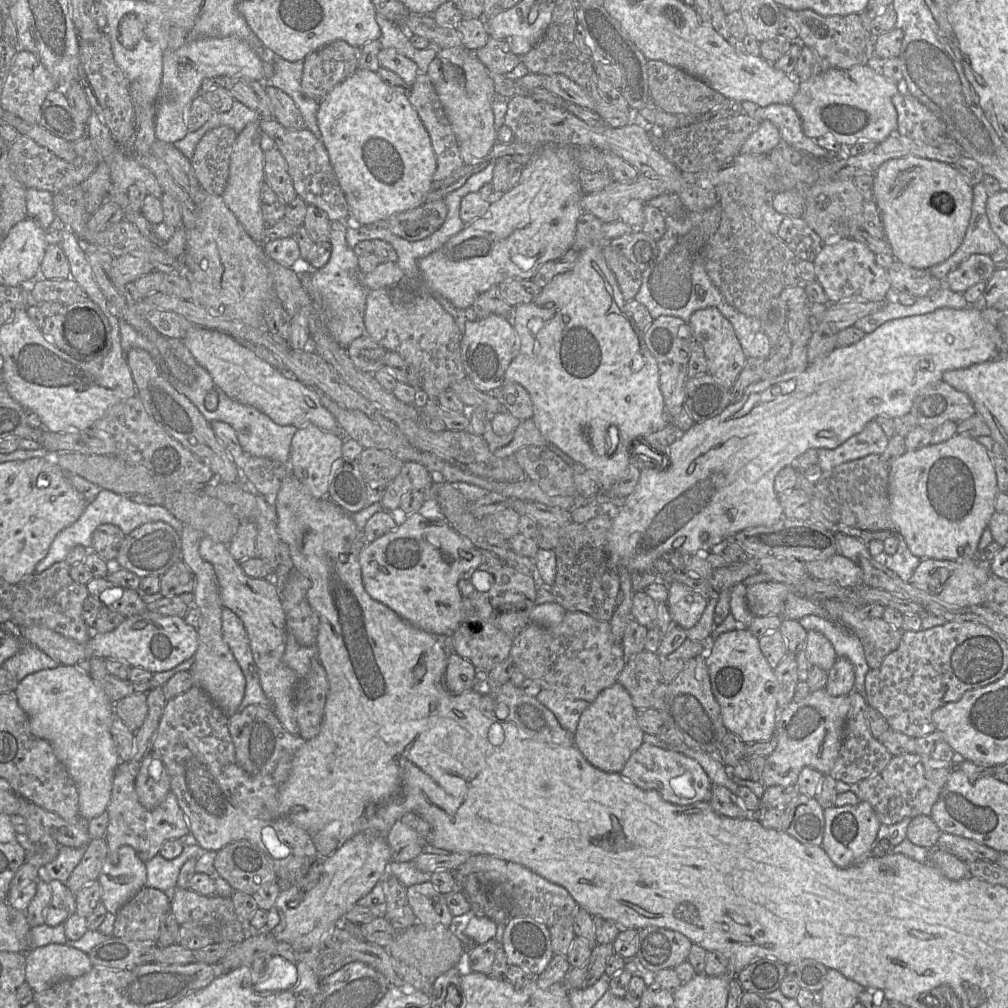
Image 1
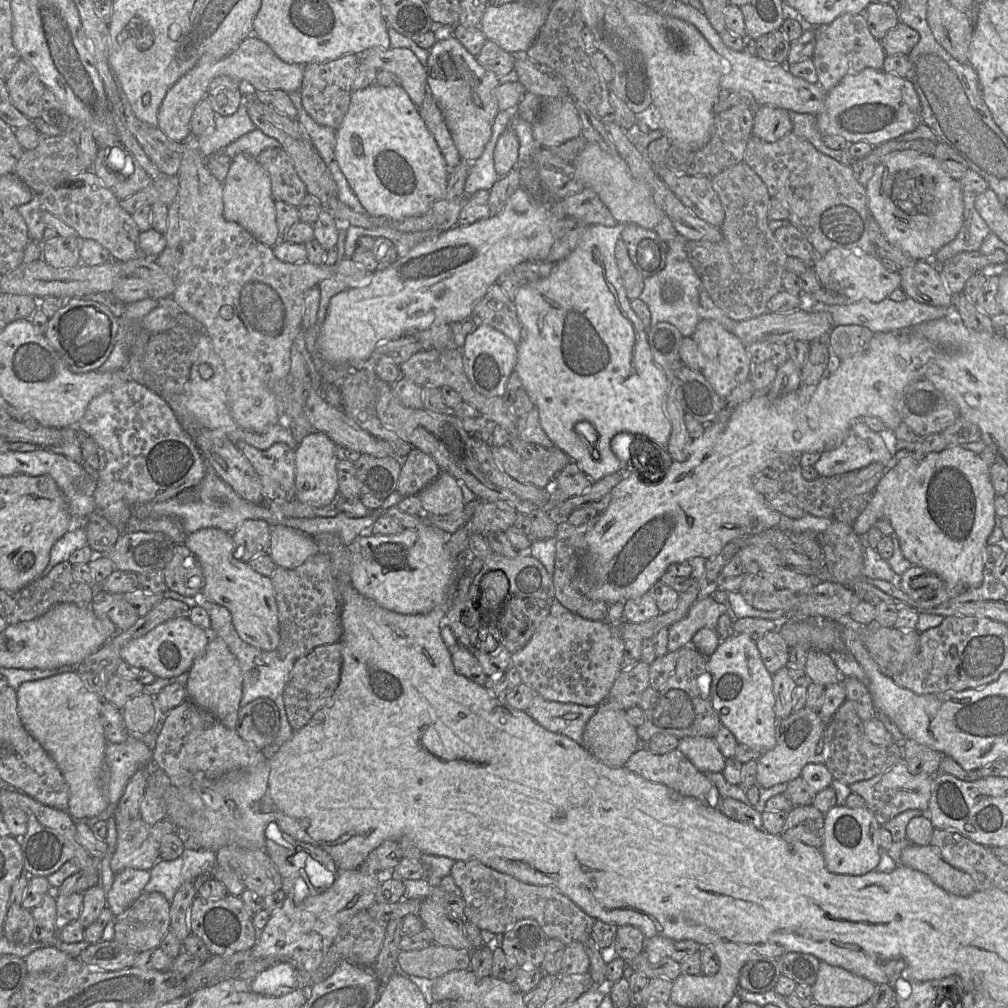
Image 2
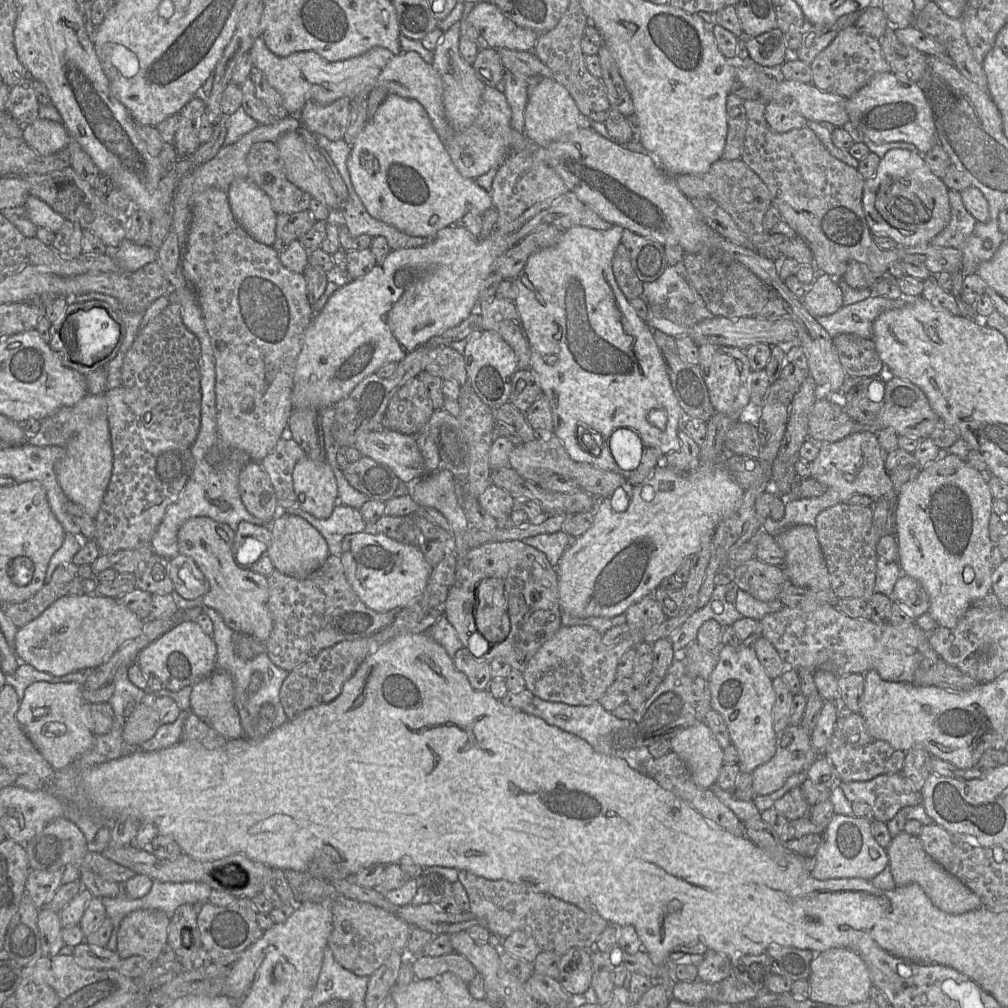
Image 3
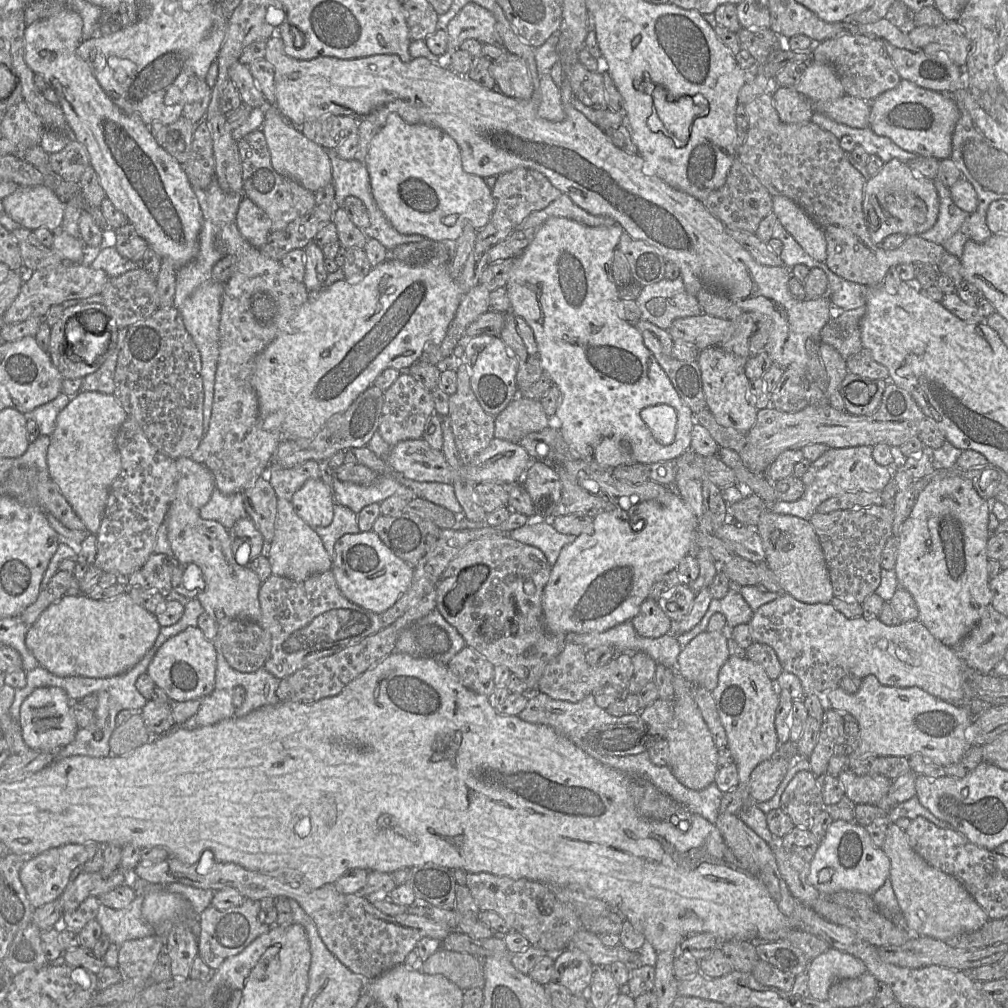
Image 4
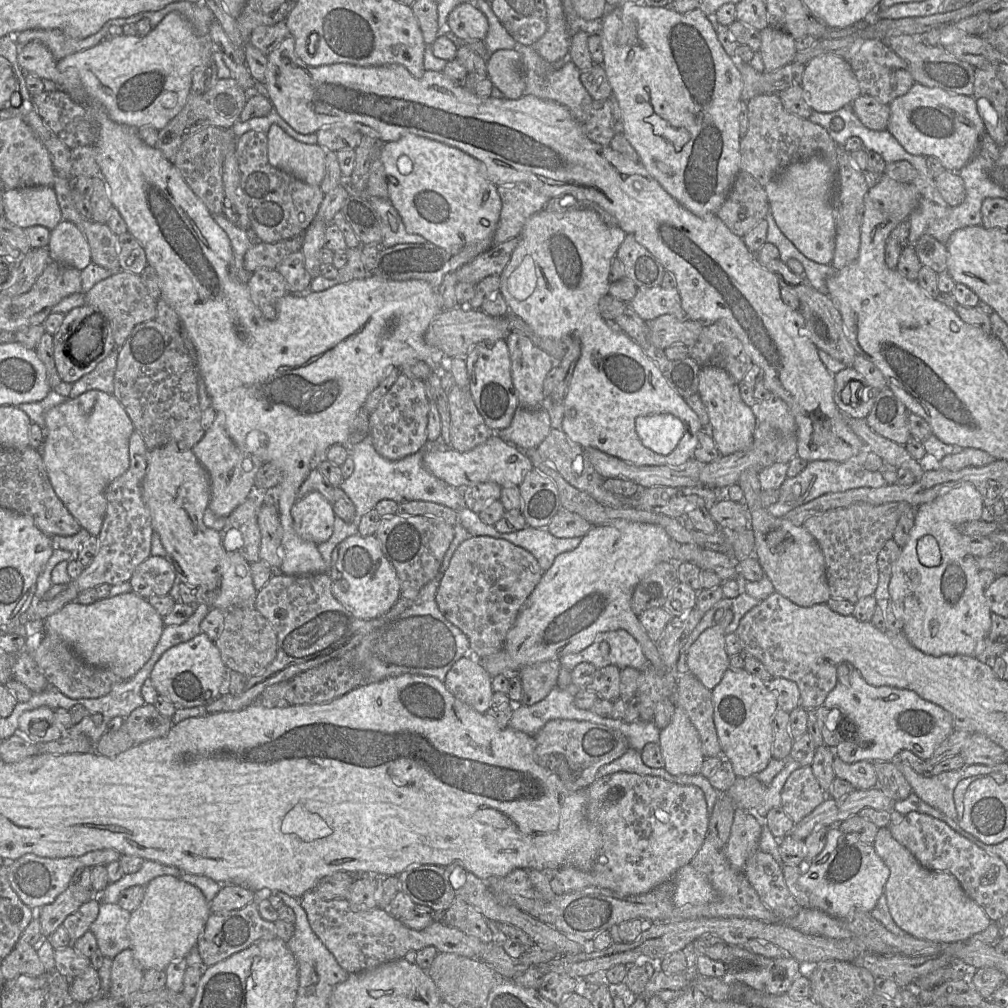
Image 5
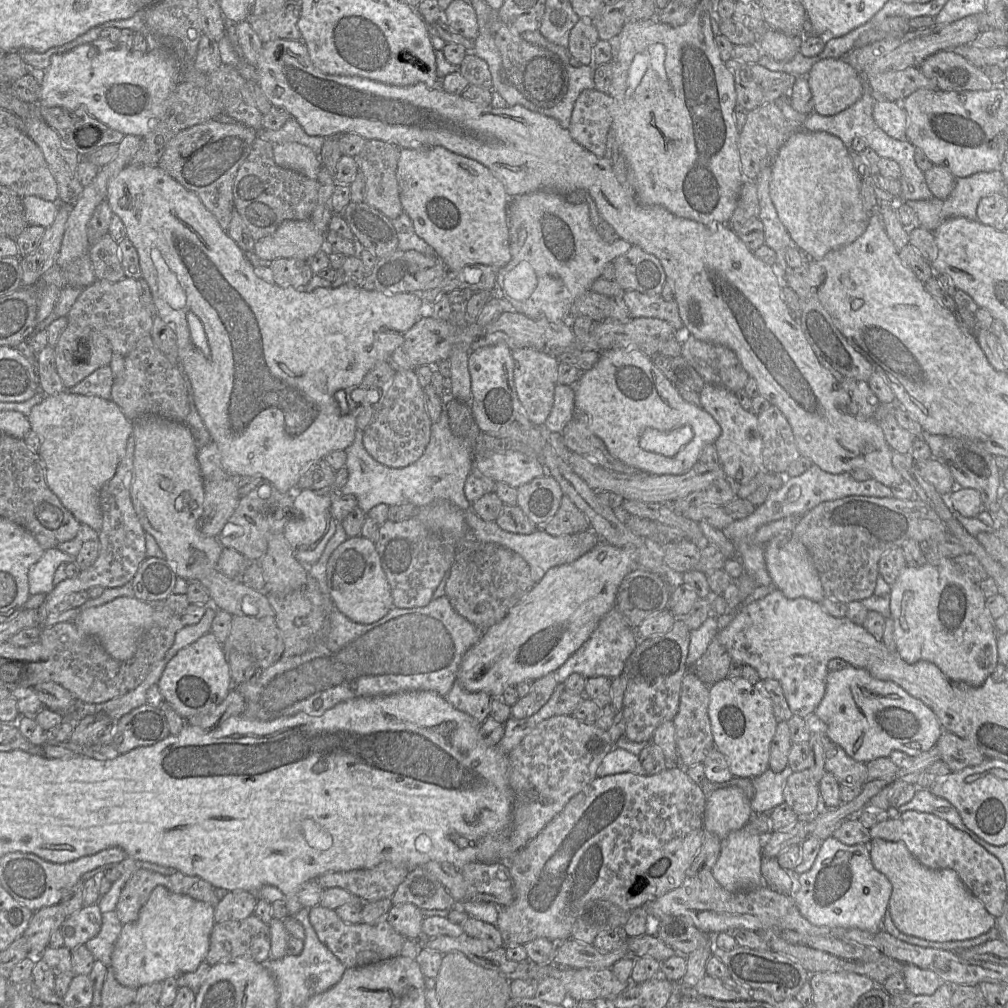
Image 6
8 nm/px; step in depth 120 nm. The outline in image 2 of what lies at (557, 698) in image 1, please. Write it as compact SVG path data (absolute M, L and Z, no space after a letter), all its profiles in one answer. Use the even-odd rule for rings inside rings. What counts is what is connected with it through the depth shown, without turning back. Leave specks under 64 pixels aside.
M536 695L526 713L548 731L564 735L583 746L583 732L596 711L597 706L550 701Z

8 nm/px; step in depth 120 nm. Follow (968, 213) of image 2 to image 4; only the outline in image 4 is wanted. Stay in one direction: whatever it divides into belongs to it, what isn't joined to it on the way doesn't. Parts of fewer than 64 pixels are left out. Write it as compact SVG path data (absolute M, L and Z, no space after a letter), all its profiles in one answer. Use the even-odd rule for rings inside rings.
M938 178L933 179L933 183L939 198L938 218L934 226L919 237L942 245L959 230L969 214L953 202L950 189Z

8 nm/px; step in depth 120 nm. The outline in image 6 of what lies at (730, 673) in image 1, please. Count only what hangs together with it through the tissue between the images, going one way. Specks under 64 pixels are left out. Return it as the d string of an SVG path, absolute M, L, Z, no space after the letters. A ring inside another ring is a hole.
M727 677L709 686L708 707L716 747L728 760L734 777L753 778L770 769L771 742L778 722L771 699L743 677ZM745 827L721 841L721 853L712 869L716 881L727 891L738 892L763 884L761 864L767 834L752 834Z

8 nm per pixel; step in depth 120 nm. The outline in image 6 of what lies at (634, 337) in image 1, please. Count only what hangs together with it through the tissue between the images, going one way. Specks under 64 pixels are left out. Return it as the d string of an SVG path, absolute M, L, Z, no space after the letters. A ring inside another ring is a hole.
M546 190L511 197L508 228L511 259L498 273L495 293L506 300L513 310L550 323L570 321L568 313L573 302L591 289L592 283L601 277L609 263L627 253L632 246L622 238L612 243L605 242L591 223L588 203L570 203L565 196ZM617 348L602 352L600 358L595 366L582 373L578 382L573 386L575 390L574 405L577 411L583 412L588 417L589 429L599 437L606 445L609 453L615 458L619 459L628 466L634 467L641 472L648 473L651 475L681 475L687 473L698 461L700 454L702 453L705 446L709 444L715 444L716 440L721 434L721 427L715 421L715 419L703 410L702 407L694 406L686 402L680 395L678 389L671 383L671 381L653 364L652 358L646 356L637 349L623 349ZM681 427L690 427L693 432L693 437L689 443L687 443L674 457L666 457L657 453L643 450L640 445L640 437L646 429L656 429L661 432L671 432Z

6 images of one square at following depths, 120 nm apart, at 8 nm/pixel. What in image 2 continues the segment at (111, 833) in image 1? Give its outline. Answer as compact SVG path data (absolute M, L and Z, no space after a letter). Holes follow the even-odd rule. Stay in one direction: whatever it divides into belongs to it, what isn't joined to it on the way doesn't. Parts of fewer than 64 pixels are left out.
M118 805L113 817L116 823L117 845L110 862L110 868L114 874L121 872L125 868L150 871L160 859L159 848L161 839L167 834L177 832L177 828L167 817L150 825L145 823L141 817L125 817L119 812Z

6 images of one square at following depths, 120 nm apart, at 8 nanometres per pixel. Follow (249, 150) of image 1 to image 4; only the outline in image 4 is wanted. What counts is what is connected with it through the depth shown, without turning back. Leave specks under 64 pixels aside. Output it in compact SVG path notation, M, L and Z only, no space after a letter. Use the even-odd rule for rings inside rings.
M246 196L240 201L235 222L244 239L256 248L264 245L271 233L268 215Z

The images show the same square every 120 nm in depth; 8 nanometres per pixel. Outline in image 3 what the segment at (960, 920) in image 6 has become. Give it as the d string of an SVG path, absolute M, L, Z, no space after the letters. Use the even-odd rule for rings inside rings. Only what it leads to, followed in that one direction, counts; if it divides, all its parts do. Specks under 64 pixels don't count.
M903 831L892 838L885 851L896 886L900 887L911 883L918 884L931 902L948 914L963 914L982 906L979 897L971 889L956 876L946 871L925 852L917 836L912 836Z

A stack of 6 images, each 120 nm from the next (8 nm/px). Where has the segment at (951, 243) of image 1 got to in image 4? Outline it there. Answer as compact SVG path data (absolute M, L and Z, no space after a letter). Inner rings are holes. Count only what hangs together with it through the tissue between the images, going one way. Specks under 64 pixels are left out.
M892 159L881 170L866 180L863 214L870 238L875 245L893 234L919 236L937 221L939 198L933 180L916 175L906 163Z

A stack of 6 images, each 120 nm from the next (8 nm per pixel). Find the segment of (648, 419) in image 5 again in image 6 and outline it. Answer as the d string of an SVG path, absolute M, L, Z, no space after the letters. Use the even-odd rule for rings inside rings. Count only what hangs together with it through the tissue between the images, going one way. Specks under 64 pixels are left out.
M687 426L671 432L646 429L640 437L639 445L645 451L657 453L666 457L674 457L691 441L692 437L692 429Z

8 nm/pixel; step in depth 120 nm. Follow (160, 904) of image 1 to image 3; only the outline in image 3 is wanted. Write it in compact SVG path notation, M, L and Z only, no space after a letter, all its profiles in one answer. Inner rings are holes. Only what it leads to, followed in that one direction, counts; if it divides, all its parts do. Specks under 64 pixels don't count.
M140 909L129 913L118 928L117 953L122 959L142 956L156 963L167 943L170 920L160 910Z

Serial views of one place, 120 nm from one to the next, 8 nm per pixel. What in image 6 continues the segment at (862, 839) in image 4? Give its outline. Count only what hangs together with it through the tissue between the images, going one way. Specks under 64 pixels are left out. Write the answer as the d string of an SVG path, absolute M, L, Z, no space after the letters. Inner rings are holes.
M833 836L823 841L821 850L812 868L800 875L800 888L794 901L801 915L816 926L852 927L878 932L887 911L892 884L889 879L876 870L870 858L869 844L846 845Z

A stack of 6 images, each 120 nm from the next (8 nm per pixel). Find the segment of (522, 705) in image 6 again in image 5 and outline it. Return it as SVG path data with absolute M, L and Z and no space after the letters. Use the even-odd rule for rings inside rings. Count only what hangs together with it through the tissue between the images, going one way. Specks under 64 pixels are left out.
M552 659L520 668L523 698L518 704L530 706L543 700L556 687L560 667L560 659Z

